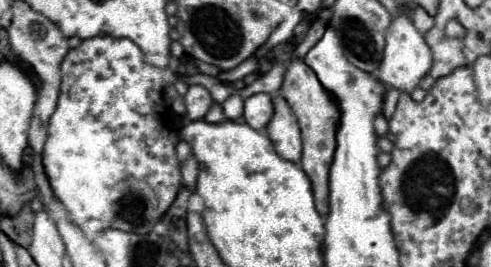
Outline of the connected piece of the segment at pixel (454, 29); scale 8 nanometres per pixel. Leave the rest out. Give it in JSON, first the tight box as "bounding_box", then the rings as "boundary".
{"bounding_box":[446,19,466,39],"boundary":[[[450,19],[446,25],[446,35],[452,39],[462,39],[466,35],[466,29],[460,25],[458,19]]]}

